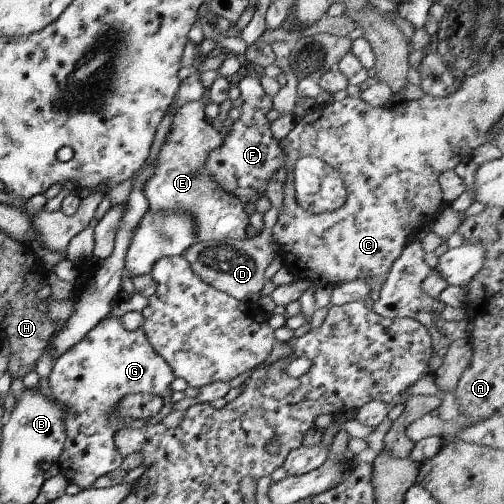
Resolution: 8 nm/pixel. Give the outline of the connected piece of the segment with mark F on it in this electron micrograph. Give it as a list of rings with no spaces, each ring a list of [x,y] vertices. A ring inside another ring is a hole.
[[[243,76],[239,80],[239,98],[242,100],[238,108],[239,119],[233,121],[227,133],[223,135],[221,146],[213,148],[205,156],[205,164],[201,168],[229,194],[233,194],[241,206],[254,203],[261,196],[265,196],[265,186],[269,184],[276,171],[283,168],[285,154],[281,150],[280,141],[273,138],[269,130],[269,122],[265,114],[272,108],[272,98],[261,87],[255,76]]]

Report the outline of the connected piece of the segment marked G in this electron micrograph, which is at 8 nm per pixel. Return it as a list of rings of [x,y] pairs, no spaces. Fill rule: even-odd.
[[[110,317],[101,319],[83,338],[69,348],[65,354],[61,354],[57,360],[54,360],[53,366],[47,375],[48,386],[55,400],[67,408],[65,414],[65,440],[63,440],[63,448],[56,463],[58,464],[59,473],[68,480],[68,484],[75,484],[81,489],[88,489],[99,476],[108,472],[119,469],[119,464],[123,457],[115,444],[113,444],[113,436],[117,430],[121,428],[136,428],[139,425],[151,426],[161,422],[161,418],[167,416],[171,412],[171,388],[169,384],[173,382],[174,376],[171,368],[167,366],[165,360],[161,358],[149,346],[149,342],[145,338],[145,333],[141,327],[136,330],[126,330],[121,326],[119,318]],[[126,394],[152,394],[161,398],[161,408],[155,416],[149,418],[141,418],[141,420],[133,420],[133,418],[117,418],[115,416],[115,406],[117,402]]]

